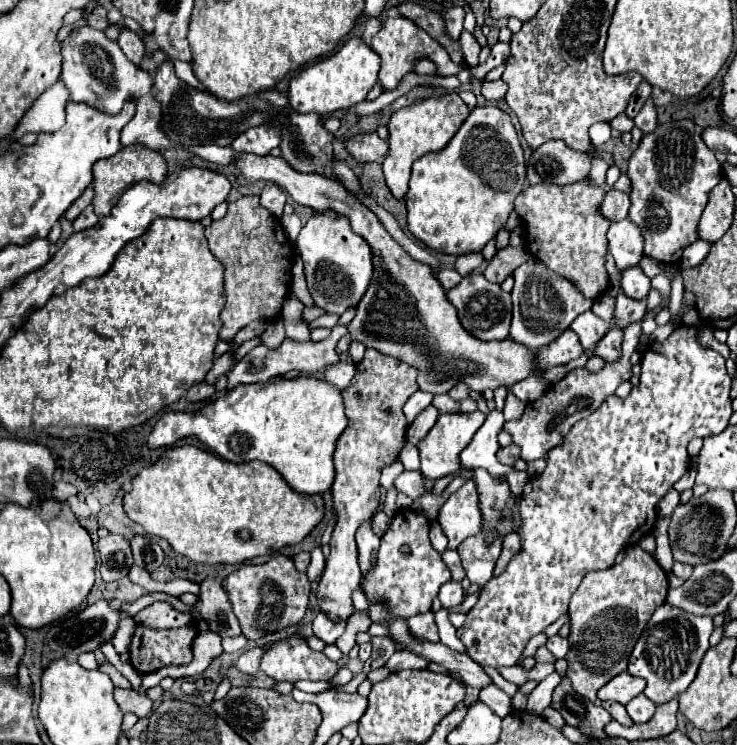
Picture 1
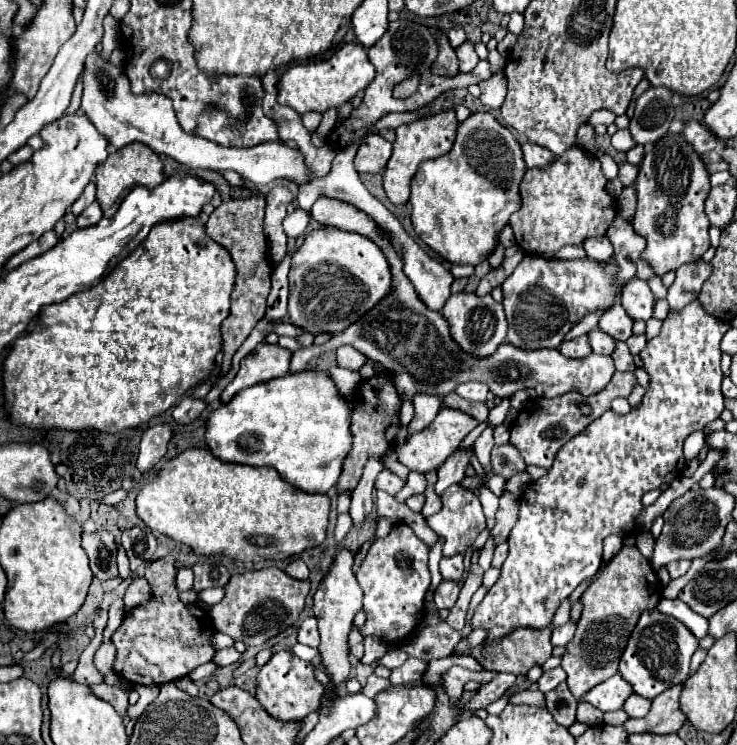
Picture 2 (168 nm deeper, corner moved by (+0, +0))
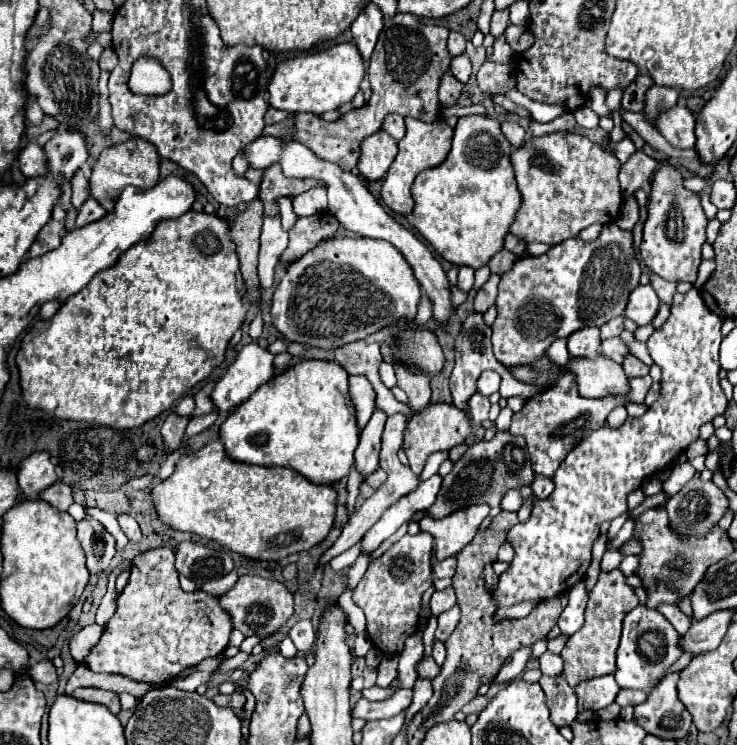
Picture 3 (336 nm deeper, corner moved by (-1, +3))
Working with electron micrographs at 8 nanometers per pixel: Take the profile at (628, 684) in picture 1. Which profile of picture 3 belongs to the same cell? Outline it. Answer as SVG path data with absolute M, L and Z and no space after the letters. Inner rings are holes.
M598 676L590 680L582 680L576 686L578 696L578 710L600 710L614 702L620 686L616 684L614 676Z

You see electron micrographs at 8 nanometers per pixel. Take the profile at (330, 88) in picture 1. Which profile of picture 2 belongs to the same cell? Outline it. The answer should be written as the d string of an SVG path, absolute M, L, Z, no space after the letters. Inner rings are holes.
M345 43L329 61L295 65L283 73L277 83L279 103L293 107L299 115L307 111L325 113L331 107L341 107L361 89L365 89L375 77L375 69L367 59L367 51L361 43Z

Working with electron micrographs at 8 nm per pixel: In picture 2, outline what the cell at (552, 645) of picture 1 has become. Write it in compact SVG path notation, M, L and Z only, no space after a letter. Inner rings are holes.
M565 623L563 627L555 629L553 635L551 635L551 645L553 647L567 647L567 643L573 639L573 633L575 633L575 623Z

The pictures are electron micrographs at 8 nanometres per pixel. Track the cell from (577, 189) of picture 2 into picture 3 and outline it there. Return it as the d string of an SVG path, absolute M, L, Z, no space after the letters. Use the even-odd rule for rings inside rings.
M574 132L532 136L526 138L520 148L512 150L510 160L518 190L524 198L510 232L524 242L560 244L566 238L574 238L578 230L584 230L590 224L612 222L612 210L622 204L624 196L618 182L618 158L586 136Z

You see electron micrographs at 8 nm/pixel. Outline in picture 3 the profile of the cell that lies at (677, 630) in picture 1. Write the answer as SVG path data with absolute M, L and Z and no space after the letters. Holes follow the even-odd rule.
M642 604L636 606L634 610L630 610L624 618L622 638L620 638L618 656L616 656L614 678L616 678L618 686L650 692L662 680L666 668L672 666L682 656L678 640L680 640L678 632L658 610L648 610Z

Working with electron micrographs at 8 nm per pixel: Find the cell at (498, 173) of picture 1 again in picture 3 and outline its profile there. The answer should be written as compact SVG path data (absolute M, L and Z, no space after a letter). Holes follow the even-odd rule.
M462 116L454 126L452 150L448 158L430 170L422 170L412 184L412 198L416 202L412 212L414 228L432 244L432 248L450 264L470 266L474 270L488 264L488 260L502 250L504 236L522 204L522 194L516 186L510 164L510 142L502 136L500 122L488 116Z

